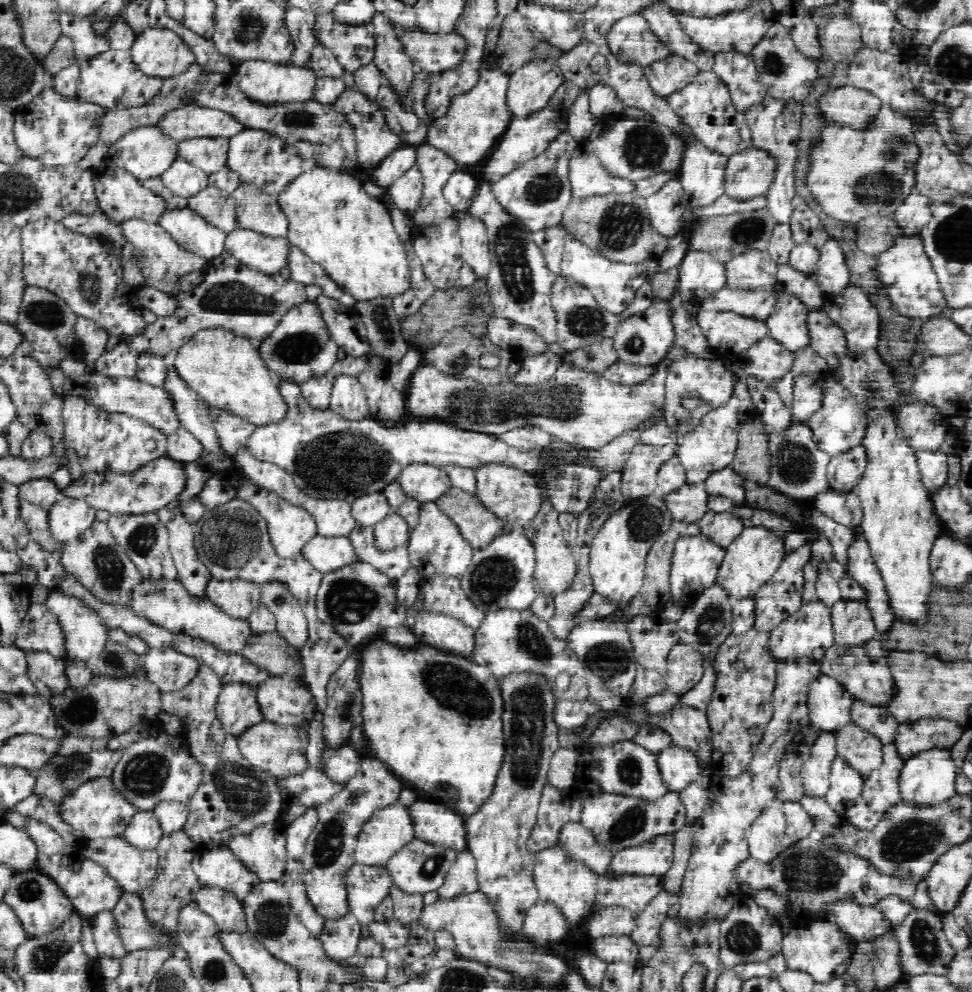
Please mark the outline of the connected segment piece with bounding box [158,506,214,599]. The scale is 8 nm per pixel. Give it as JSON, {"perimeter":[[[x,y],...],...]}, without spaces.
{"perimeter":[[[163,508],[159,517],[169,532],[169,549],[176,565],[176,579],[192,599],[206,599],[208,584],[213,576],[200,560],[195,545],[197,526],[192,526],[182,517],[181,508]]]}

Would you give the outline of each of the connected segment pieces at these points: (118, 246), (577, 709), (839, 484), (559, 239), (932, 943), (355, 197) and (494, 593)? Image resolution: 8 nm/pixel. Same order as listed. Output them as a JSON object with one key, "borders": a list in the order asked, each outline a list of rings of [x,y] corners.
{"borders":[[[[102,212],[91,215],[81,215],[72,213],[64,216],[58,223],[62,223],[64,228],[90,239],[96,239],[106,245],[108,255],[116,261],[116,265],[123,268],[126,258],[122,255],[126,239],[120,235],[116,222],[111,220]]],[[[556,698],[552,704],[552,721],[559,729],[578,730],[591,716],[594,710],[599,710],[590,701],[578,703],[576,701]]],[[[864,445],[833,458],[827,470],[831,489],[851,491],[862,480],[868,463],[868,449]]],[[[561,225],[533,232],[532,238],[542,251],[546,266],[554,278],[561,276],[560,262],[564,248],[564,227]]],[[[912,909],[895,927],[895,939],[898,941],[900,966],[908,975],[944,975],[954,956],[954,947],[948,942],[944,924],[939,915],[922,909]]],[[[328,168],[303,171],[293,182],[293,185],[290,185],[288,190],[283,192],[278,199],[281,209],[286,213],[289,220],[288,241],[298,246],[298,248],[303,250],[312,260],[320,264],[328,277],[330,277],[340,289],[348,292],[348,294],[354,298],[355,302],[374,302],[374,300],[384,300],[384,298],[394,300],[397,296],[408,292],[410,288],[412,288],[411,266],[407,257],[407,250],[401,236],[396,232],[391,214],[376,197],[370,196],[364,191],[362,182],[358,178],[352,177],[348,173],[334,173],[334,170]]],[[[518,530],[497,536],[488,548],[473,552],[470,566],[460,576],[459,585],[474,606],[484,612],[502,609],[528,610],[542,594],[542,588],[535,577],[535,552],[530,540]]]]}

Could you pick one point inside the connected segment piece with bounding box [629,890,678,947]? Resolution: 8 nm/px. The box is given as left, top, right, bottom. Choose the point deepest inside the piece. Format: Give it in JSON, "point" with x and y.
{"point":[648,922]}

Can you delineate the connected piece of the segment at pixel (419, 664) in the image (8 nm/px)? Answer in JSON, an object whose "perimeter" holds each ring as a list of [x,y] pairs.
{"perimeter":[[[381,640],[366,643],[363,645],[361,693],[364,736],[370,743],[369,756],[387,765],[402,782],[410,782],[412,790],[422,790],[426,797],[434,794],[434,802],[436,798],[446,798],[443,806],[463,819],[476,816],[494,796],[506,756],[502,720],[505,702],[500,690],[501,682],[488,667],[477,665],[464,656],[420,643],[418,648],[412,649]]]}

